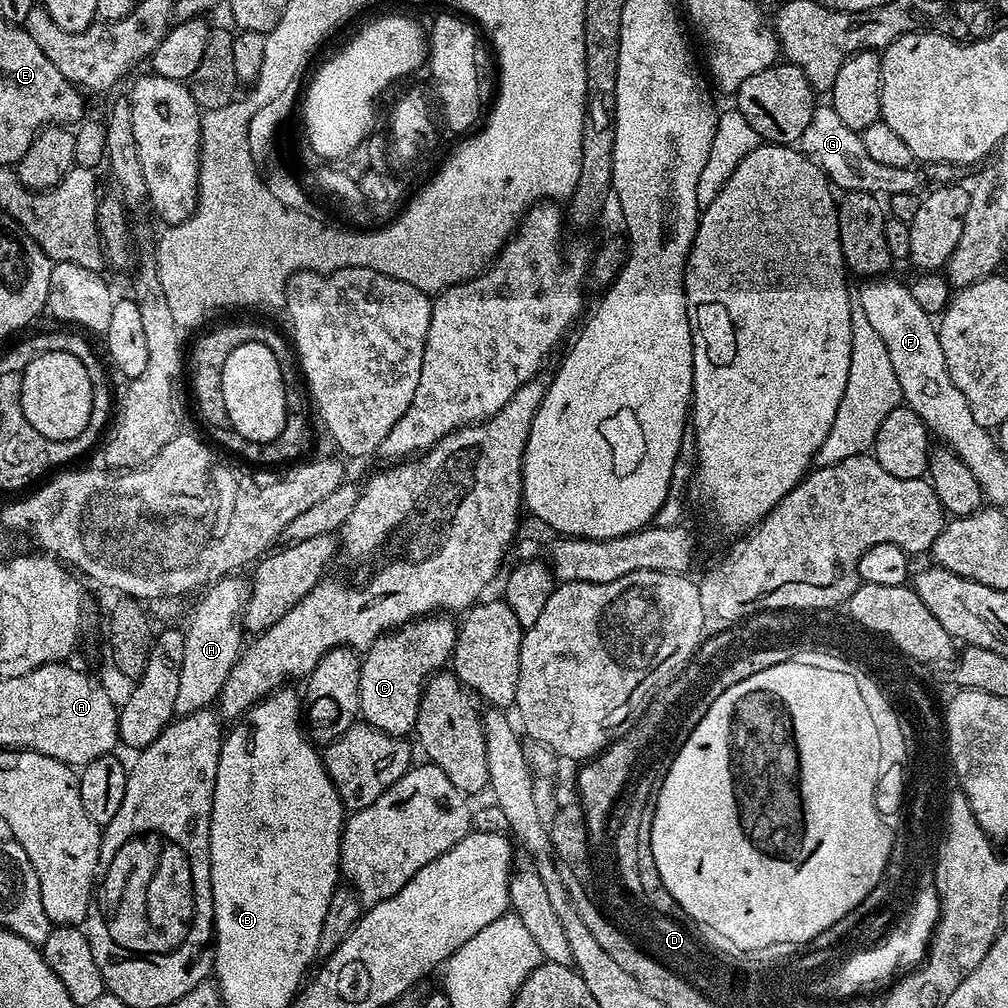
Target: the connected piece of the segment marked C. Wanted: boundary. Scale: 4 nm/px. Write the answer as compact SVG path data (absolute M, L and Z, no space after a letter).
M433 614L411 620L401 628L394 628L391 632L379 636L363 653L360 661L360 716L363 723L374 726L391 736L407 737L416 727L423 684L433 672L441 671L449 663L456 645L457 631L457 621L451 615Z

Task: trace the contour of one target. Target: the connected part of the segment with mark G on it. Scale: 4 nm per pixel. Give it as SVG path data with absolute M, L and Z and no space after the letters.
M820 104L814 117L806 126L806 132L798 142L798 147L805 156L811 158L824 173L835 189L842 192L862 192L875 196L891 196L894 193L910 193L919 189L920 180L916 170L906 167L884 166L877 162L866 151L859 132L843 122L830 104Z

